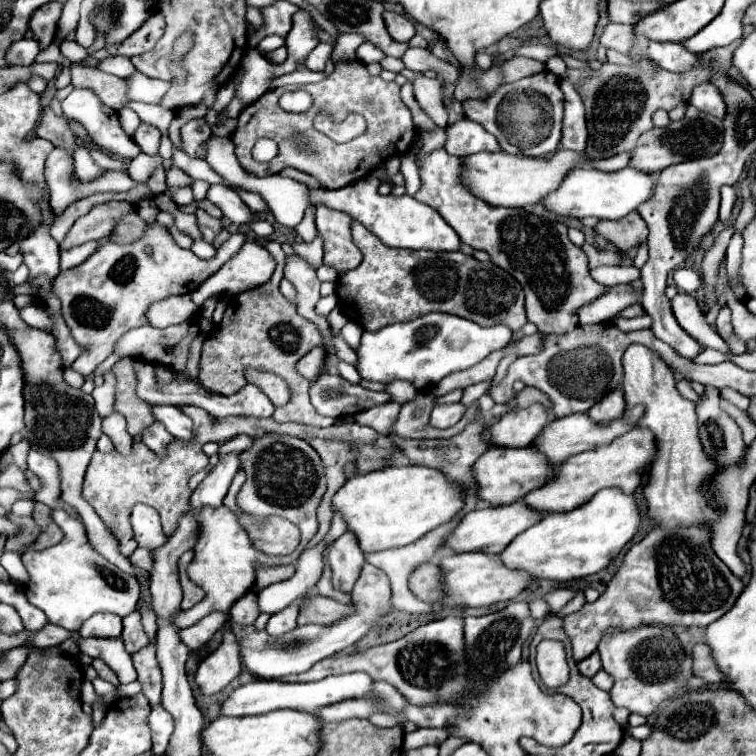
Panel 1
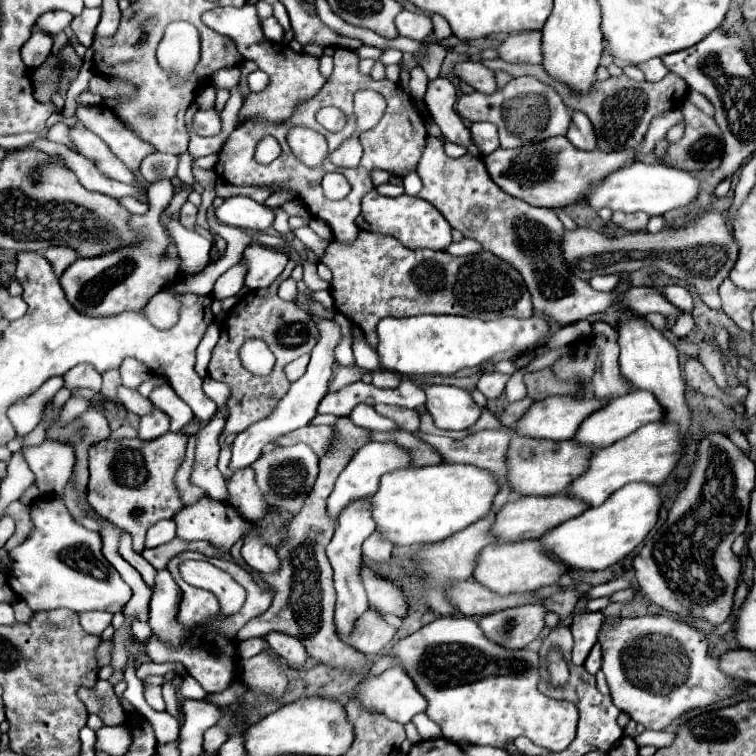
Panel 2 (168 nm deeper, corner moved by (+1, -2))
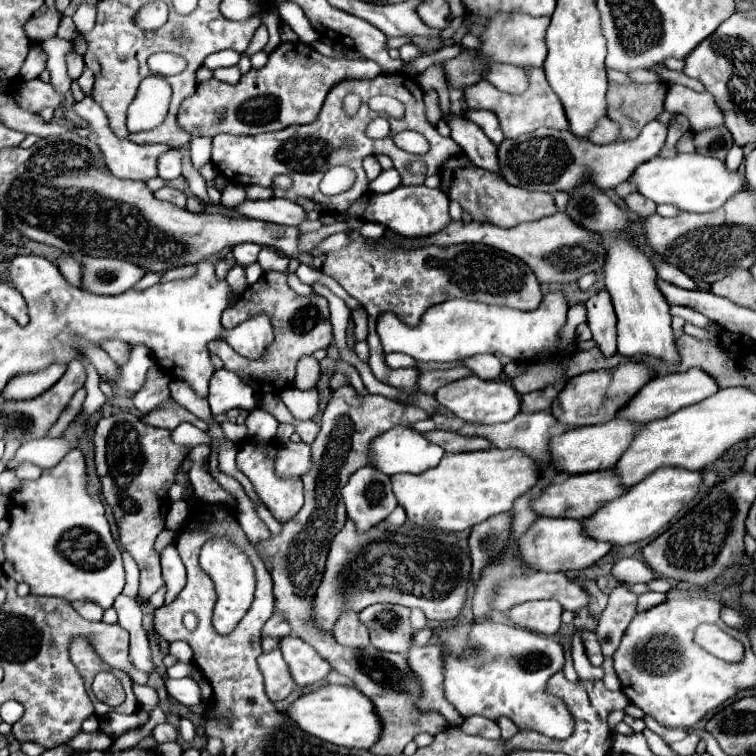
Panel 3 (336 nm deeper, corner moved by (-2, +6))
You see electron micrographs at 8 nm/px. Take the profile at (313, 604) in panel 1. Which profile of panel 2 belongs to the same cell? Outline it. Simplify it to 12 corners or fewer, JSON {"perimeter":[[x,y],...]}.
{"perimeter":[[368,610],[344,642],[366,656],[392,642],[394,626]]}

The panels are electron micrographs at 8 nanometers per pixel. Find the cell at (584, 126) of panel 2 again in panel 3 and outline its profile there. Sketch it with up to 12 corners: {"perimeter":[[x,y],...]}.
{"perimeter":[[601,118],[589,132],[595,144],[617,140],[619,126],[609,118]]}

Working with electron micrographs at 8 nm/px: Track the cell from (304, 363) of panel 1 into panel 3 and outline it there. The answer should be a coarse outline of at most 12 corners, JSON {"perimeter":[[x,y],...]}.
{"perimeter":[[313,356],[297,362],[293,386],[309,390],[319,378],[319,362]]}

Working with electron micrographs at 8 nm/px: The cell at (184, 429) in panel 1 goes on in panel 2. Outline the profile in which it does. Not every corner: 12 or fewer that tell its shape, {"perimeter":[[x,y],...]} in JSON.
{"perimeter":[[118,388],[118,400],[126,410],[144,416],[152,402],[136,390]]}

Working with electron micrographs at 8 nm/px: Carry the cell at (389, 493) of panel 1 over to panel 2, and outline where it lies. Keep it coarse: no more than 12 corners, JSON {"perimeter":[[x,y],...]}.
{"perimeter":[[466,464],[382,476],[378,530],[434,544],[488,516],[500,482]]}

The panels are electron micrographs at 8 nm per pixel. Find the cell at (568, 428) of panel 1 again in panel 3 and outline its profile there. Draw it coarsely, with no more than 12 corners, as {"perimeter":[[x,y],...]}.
{"perimeter":[[699,368],[657,376],[615,418],[651,422],[719,390]]}

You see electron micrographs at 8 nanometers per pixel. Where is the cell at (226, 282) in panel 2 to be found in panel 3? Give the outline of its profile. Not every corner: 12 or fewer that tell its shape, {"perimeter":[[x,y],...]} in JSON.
{"perimeter":[[239,244],[233,256],[239,266],[247,268],[257,262],[259,244]]}

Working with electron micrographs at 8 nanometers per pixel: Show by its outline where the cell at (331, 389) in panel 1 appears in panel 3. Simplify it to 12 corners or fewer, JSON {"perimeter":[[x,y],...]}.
{"perimeter":[[469,368],[419,370],[417,388],[435,394],[451,380],[471,376]]}

